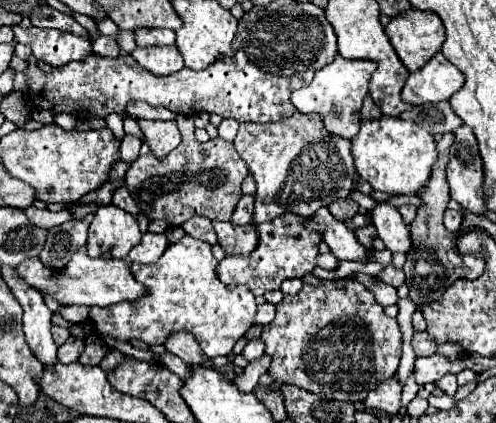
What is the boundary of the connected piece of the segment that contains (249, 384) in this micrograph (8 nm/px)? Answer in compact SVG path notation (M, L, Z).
M264 354L264 356L260 356L258 360L250 362L250 364L242 370L242 374L236 374L234 380L232 380L232 384L234 384L240 392L254 392L254 388L256 388L256 384L258 384L258 378L268 370L268 366L270 366L270 358Z

